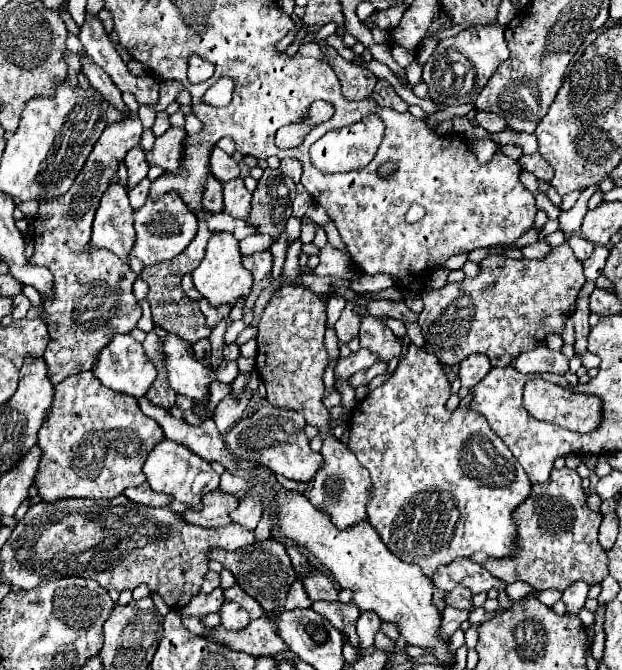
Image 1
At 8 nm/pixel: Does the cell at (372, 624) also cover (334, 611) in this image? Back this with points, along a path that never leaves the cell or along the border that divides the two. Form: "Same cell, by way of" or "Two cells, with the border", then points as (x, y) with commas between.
Two cells, with the border (362, 612), (360, 618), (358, 619), (356, 629), (360, 638), (360, 647), (363, 648)

